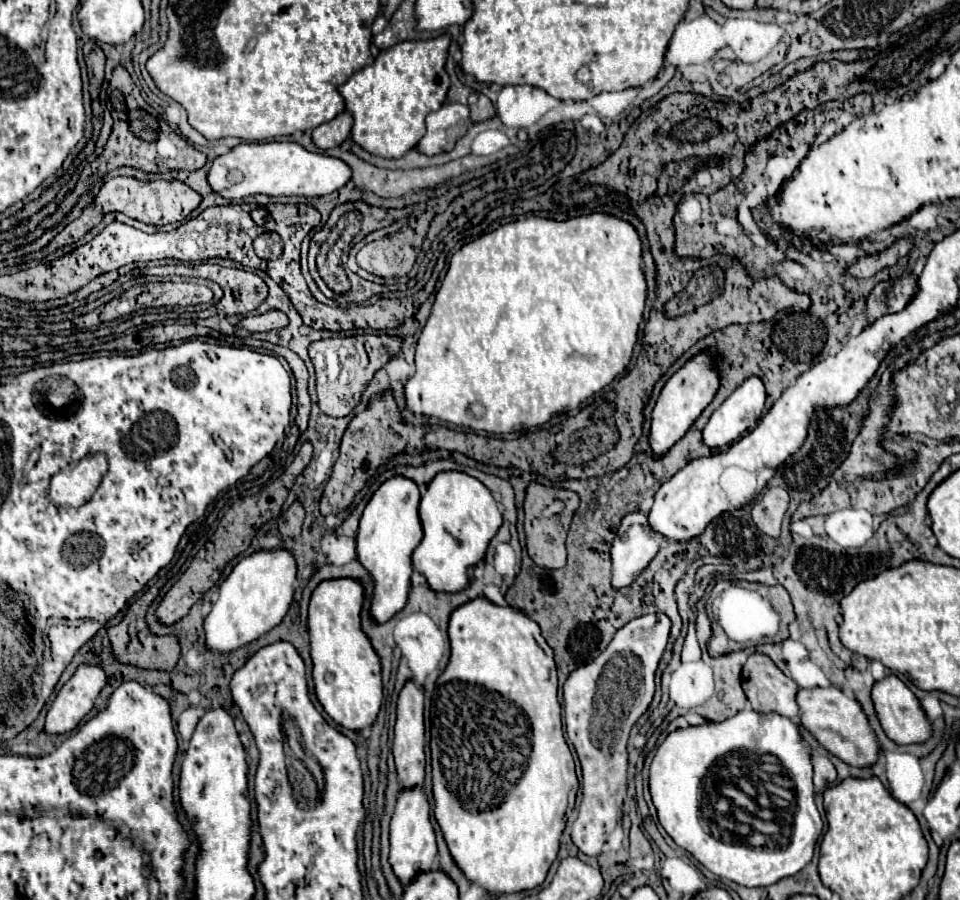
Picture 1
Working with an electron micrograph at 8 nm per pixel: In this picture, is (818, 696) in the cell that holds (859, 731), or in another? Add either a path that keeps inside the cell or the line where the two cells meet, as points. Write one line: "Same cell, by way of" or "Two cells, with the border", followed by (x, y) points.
Same cell, by way of (852, 730)

